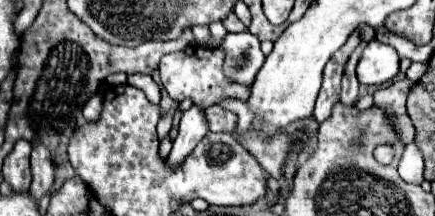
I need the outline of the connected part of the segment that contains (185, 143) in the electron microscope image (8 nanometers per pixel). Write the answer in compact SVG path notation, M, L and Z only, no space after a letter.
M192 105L188 111L182 113L180 131L178 131L178 137L174 141L174 147L172 147L168 161L172 165L178 165L178 161L182 161L188 153L192 153L194 145L198 145L198 141L206 133L208 133L208 125L206 125L204 109L198 105Z

